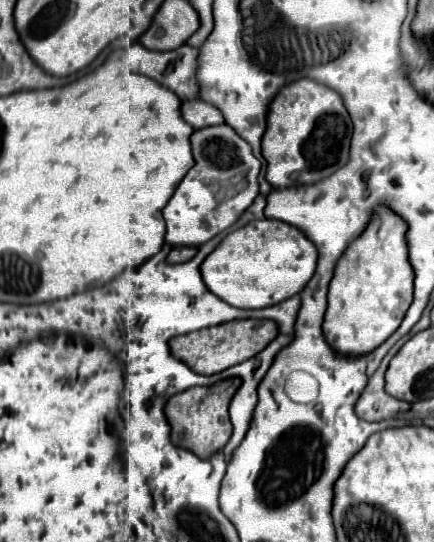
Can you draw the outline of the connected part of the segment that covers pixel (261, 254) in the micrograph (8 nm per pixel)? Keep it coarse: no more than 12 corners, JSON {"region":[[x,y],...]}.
{"region":[[251,220],[203,260],[237,308],[303,290],[317,248],[281,220]]}

